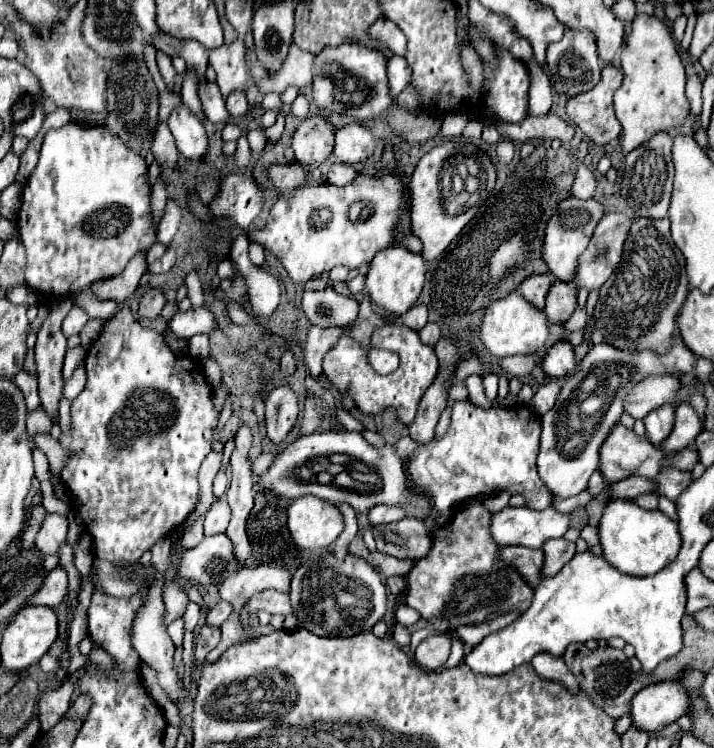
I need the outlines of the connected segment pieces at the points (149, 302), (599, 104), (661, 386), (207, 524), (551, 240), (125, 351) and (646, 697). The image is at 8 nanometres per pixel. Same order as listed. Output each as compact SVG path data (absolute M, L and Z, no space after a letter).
M150 290L144 294L144 298L140 300L140 308L138 308L138 316L140 318L146 318L146 320L152 320L152 318L158 318L162 308L164 308L166 300L164 300L164 294L162 290Z
M604 66L602 68L602 78L600 78L598 86L594 86L590 92L572 96L566 102L566 116L568 116L568 120L574 122L598 146L606 146L610 140L620 136L622 128L620 128L620 122L616 120L614 102L612 102L612 96L620 88L620 84L622 84L622 70L618 66Z
M658 376L644 378L638 382L626 402L626 412L636 420L644 420L652 410L670 404L676 406L676 398L680 394L680 378L678 376Z
M216 500L212 504L212 508L206 512L204 518L204 534L212 536L218 532L226 532L230 522L230 510L228 510L228 502L226 500Z
M568 198L564 200L556 214L550 218L548 228L546 228L546 238L544 238L544 248L542 248L542 258L548 264L550 272L562 280L562 282L574 282L576 270L578 270L578 258L584 254L594 228L604 216L604 206L596 202L594 198L590 200L578 200L578 198Z
M126 304L104 324L104 330L100 332L98 340L88 348L84 362L86 362L88 382L86 382L86 388L80 392L80 396L72 402L72 408L70 408L72 430L70 432L62 432L60 438L58 438L62 448L70 452L66 464L64 464L62 472L60 472L60 480L66 486L66 490L70 492L70 500L74 500L72 506L74 506L76 514L82 518L82 524L84 524L86 532L92 536L96 558L112 562L112 564L132 564L146 550L150 550L160 538L168 536L180 524L184 524L186 518L192 514L192 510L196 506L196 500L198 500L198 470L200 470L202 460L210 454L210 434L218 426L220 412L216 410L216 406L212 402L212 388L206 382L202 364L196 362L194 358L178 358L168 348L164 336L160 332L152 330L152 328L142 326L132 316L132 312L130 312L130 308Z
M664 680L640 690L632 700L632 724L656 732L690 712L690 696L680 680Z

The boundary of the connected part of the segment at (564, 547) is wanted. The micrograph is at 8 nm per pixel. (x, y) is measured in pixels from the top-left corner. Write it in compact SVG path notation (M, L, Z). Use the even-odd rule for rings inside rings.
M564 538L552 540L544 544L544 568L542 568L542 576L554 576L558 574L558 570L572 560L572 556L576 554L576 544L568 542Z

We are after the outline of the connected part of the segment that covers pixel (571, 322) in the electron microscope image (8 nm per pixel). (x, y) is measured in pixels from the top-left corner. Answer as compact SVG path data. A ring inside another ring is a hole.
M578 306L574 310L574 314L568 318L568 322L564 324L568 330L582 330L588 322L588 314L586 314L586 308L584 306Z

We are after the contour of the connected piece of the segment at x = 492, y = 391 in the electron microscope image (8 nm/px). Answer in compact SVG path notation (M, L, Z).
M488 374L486 378L484 378L484 394L486 394L486 398L490 400L490 402L494 402L496 400L496 392L498 392L498 376L496 374Z

